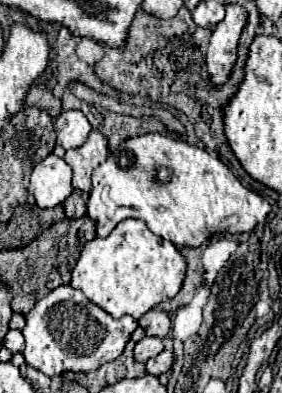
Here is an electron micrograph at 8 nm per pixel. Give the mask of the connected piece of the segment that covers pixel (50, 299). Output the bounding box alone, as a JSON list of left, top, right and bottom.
[22,285,138,377]

